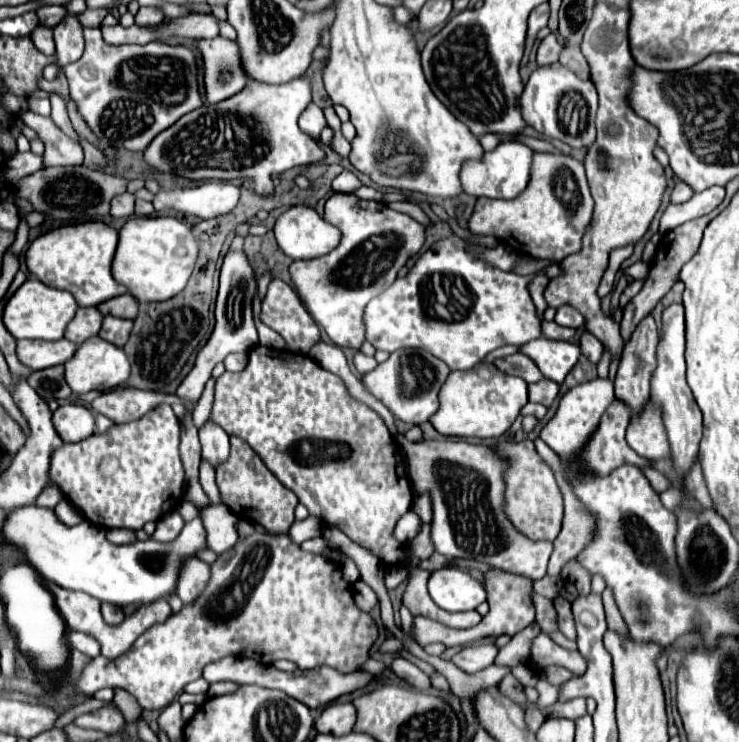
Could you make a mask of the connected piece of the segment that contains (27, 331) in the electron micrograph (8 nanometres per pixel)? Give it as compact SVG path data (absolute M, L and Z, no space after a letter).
M28 277L26 283L10 297L4 307L4 325L16 339L48 339L56 341L64 337L68 323L74 319L78 303L74 301L72 293L52 289L42 285L36 277Z

